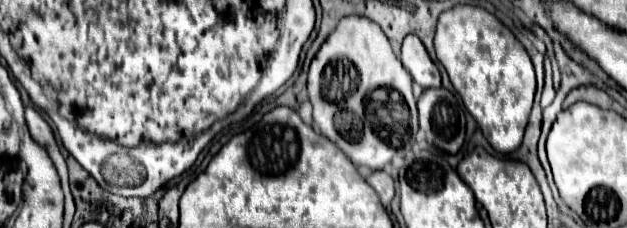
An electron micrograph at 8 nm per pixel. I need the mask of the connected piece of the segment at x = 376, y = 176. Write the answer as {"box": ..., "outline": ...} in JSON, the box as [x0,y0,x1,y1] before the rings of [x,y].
{"box":[367,171,395,207],"outline":[[[373,171],[369,177],[367,177],[367,183],[377,191],[381,203],[385,207],[389,207],[393,195],[395,195],[395,187],[393,187],[393,179],[387,171]]]}

